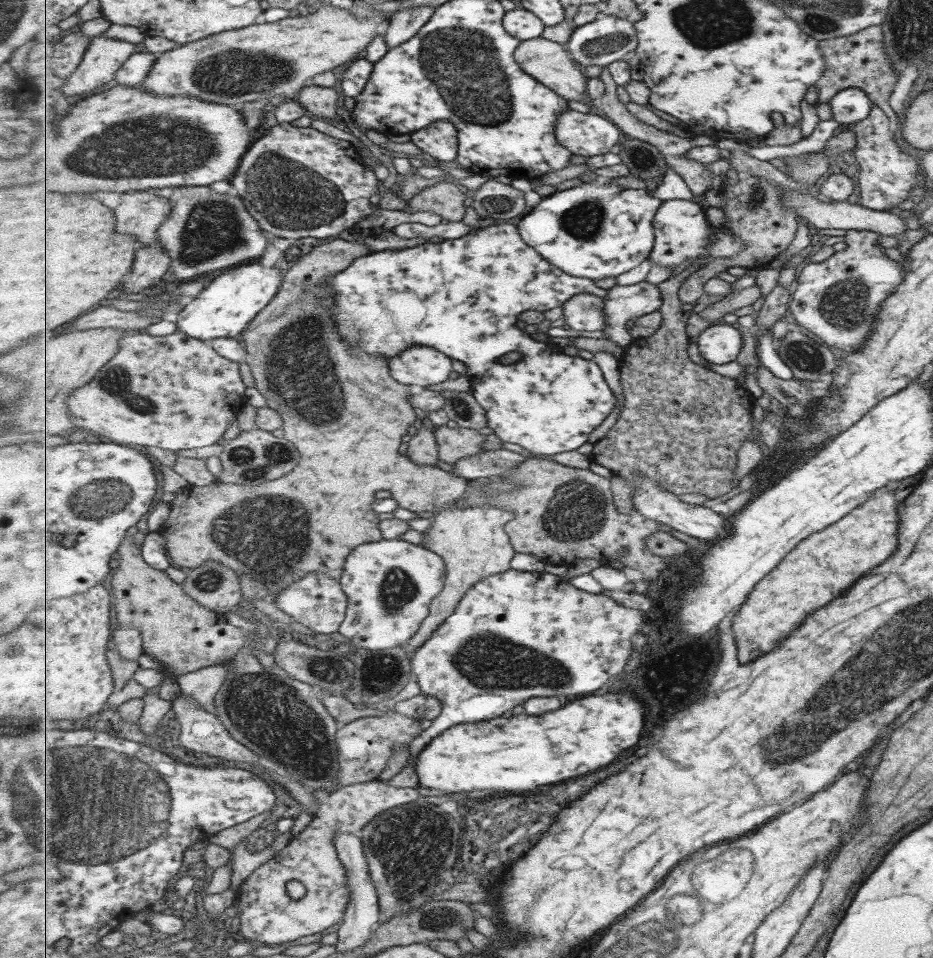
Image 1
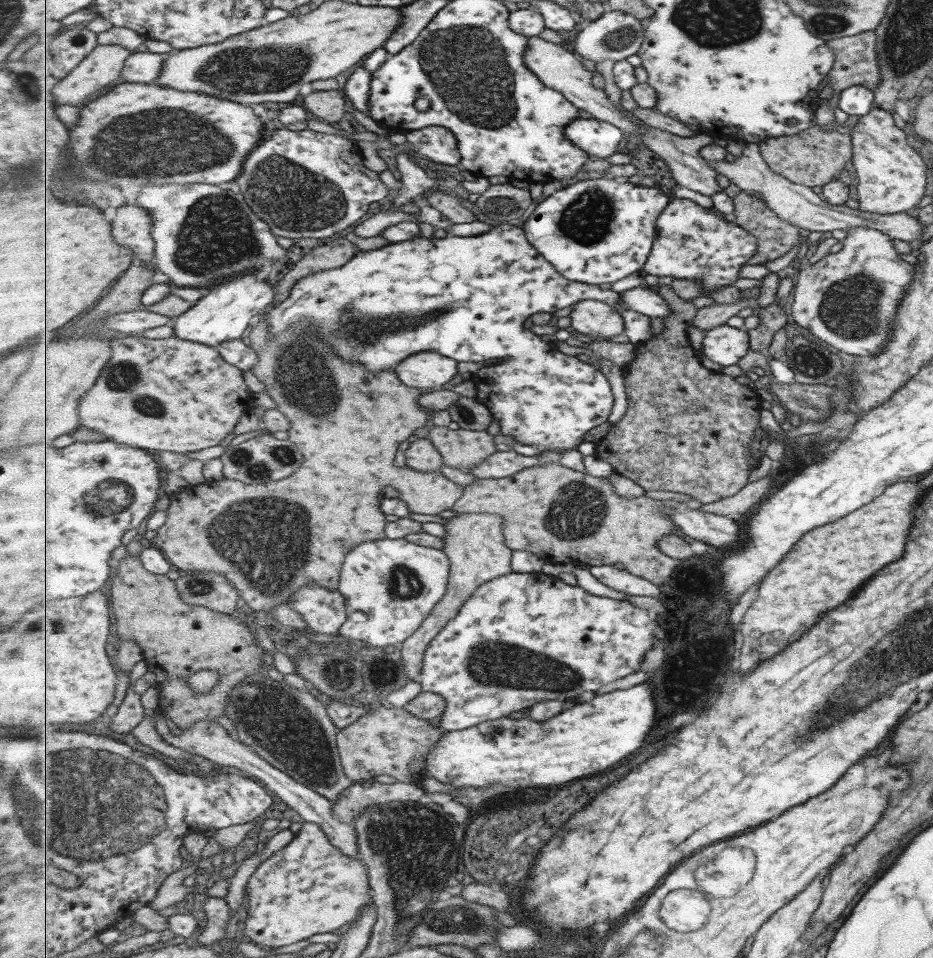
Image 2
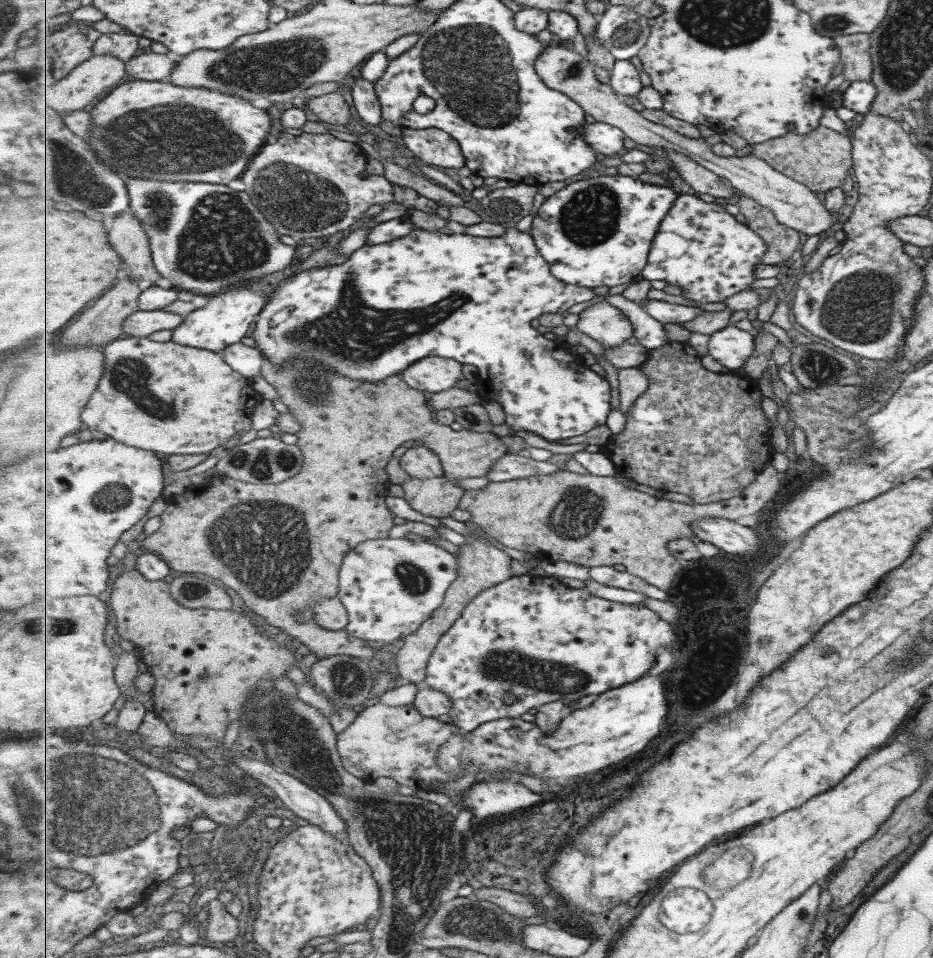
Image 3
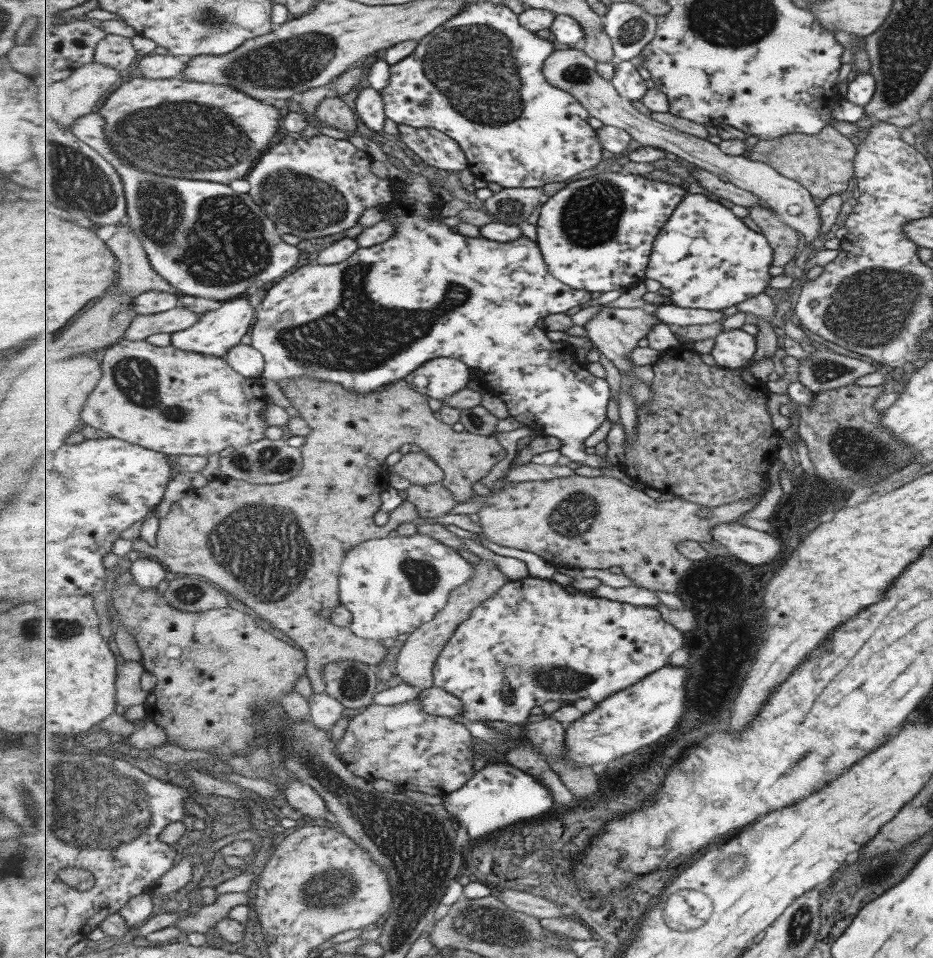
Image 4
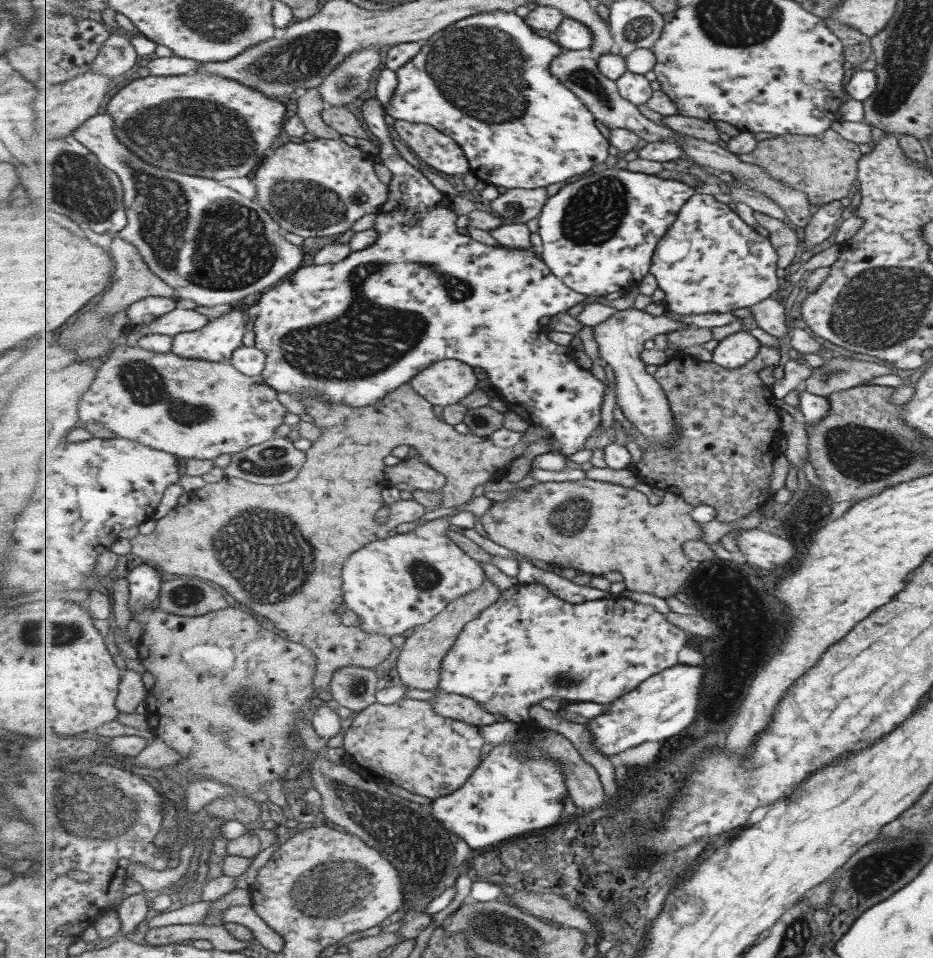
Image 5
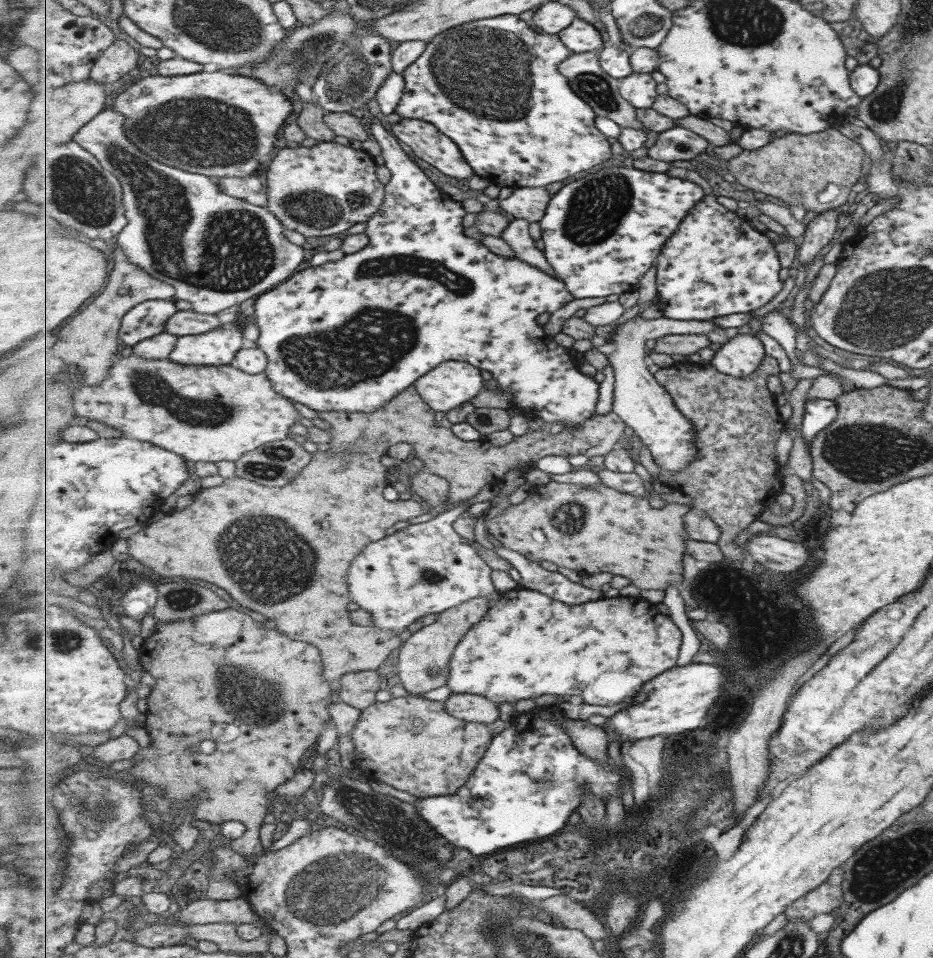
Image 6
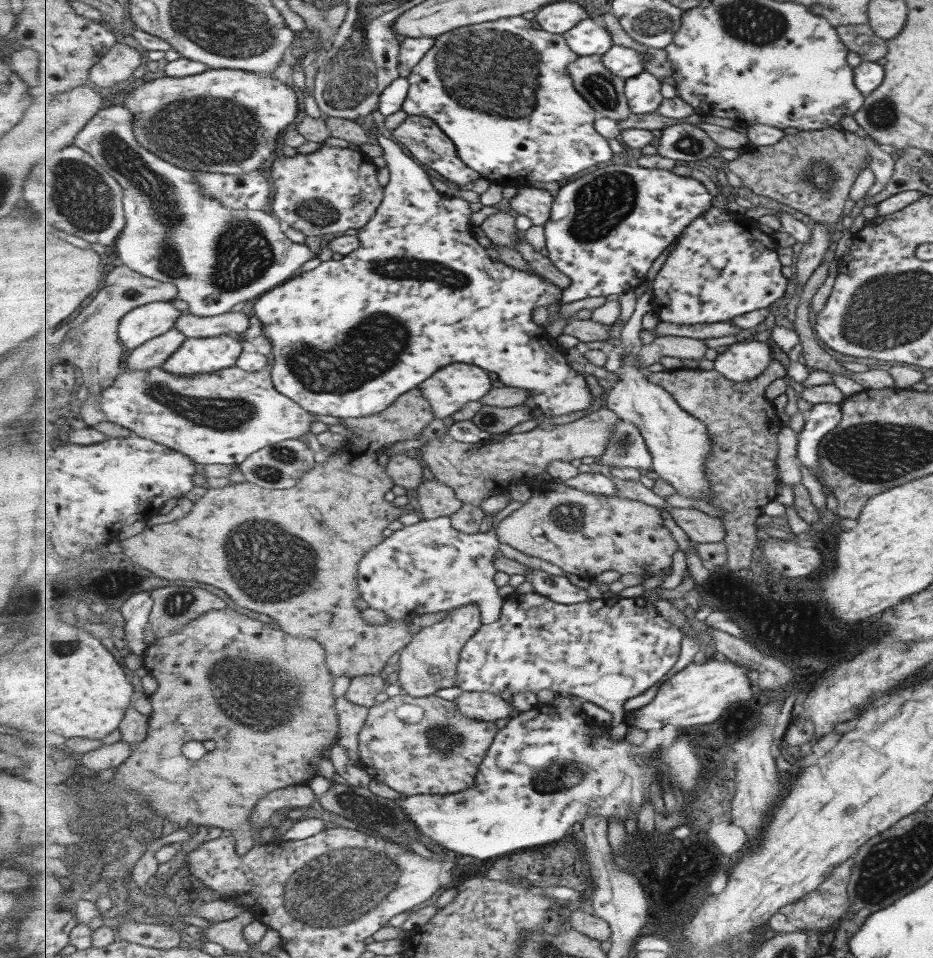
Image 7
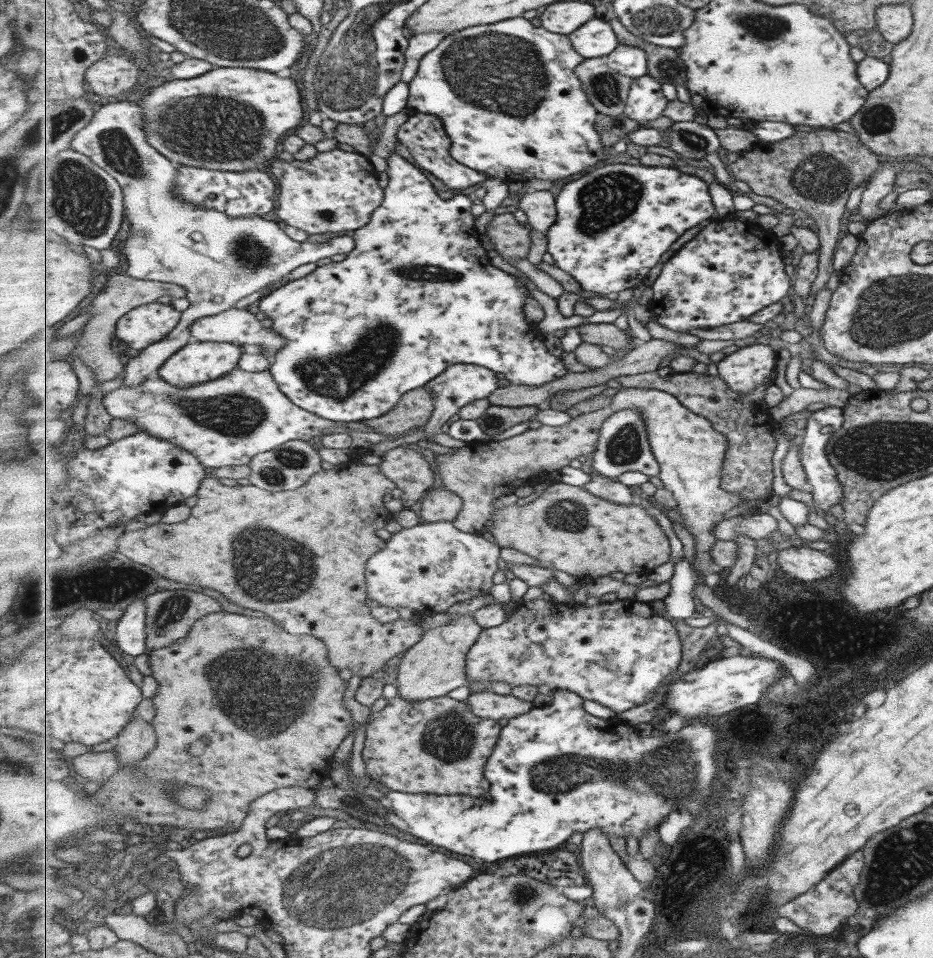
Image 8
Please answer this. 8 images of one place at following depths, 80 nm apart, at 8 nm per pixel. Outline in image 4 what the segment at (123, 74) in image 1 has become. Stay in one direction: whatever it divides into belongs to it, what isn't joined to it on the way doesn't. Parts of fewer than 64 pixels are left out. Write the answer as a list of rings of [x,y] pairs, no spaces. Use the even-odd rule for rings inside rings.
[[[171,54],[145,55],[136,63],[136,68],[144,78],[175,79],[187,68],[191,57],[180,57]]]

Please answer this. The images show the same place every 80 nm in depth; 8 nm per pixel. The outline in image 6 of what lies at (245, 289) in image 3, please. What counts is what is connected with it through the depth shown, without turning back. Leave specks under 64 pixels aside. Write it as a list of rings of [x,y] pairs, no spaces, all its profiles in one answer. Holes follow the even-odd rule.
[[[228,319],[218,329],[179,337],[170,359],[182,365],[231,365],[241,348],[243,328]]]

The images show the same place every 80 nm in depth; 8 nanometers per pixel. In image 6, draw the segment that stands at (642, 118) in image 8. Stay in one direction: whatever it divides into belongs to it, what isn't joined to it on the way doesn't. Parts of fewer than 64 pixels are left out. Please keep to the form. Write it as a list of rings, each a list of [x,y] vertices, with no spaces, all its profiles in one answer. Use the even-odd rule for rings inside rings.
[[[634,72],[621,79],[621,94],[639,110],[647,112],[654,106],[658,96],[657,82],[650,73]]]

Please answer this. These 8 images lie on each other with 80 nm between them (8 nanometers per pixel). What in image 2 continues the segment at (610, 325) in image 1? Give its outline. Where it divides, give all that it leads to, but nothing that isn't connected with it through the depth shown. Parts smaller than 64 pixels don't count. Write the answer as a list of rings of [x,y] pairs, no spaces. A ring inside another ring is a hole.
[[[639,285],[623,291],[620,295],[622,296],[622,306],[627,310],[634,310],[649,317],[662,319],[672,313],[665,298],[659,292],[651,290],[649,286],[641,287]]]

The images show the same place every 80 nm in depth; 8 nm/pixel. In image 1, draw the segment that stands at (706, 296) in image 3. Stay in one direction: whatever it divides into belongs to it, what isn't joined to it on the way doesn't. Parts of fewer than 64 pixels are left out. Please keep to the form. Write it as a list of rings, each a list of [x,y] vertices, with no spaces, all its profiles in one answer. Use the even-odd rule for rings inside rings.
[[[685,199],[666,200],[662,202],[661,208],[655,215],[654,220],[656,243],[650,255],[651,266],[661,265],[671,268],[689,268],[693,260],[699,256],[710,256],[707,263],[715,263],[715,260],[734,257],[743,248],[742,238],[732,234],[725,228],[717,229],[713,234],[713,229],[707,221],[707,216],[701,206],[695,201]]]

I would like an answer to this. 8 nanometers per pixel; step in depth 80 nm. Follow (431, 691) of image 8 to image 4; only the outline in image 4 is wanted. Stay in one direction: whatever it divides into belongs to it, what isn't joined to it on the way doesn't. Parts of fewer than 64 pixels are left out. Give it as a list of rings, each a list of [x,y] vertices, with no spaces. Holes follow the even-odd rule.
[[[479,560],[475,566],[474,579],[467,581],[465,585],[453,589],[445,608],[431,622],[422,624],[415,632],[409,634],[401,646],[396,668],[398,674],[403,677],[405,683],[418,687],[419,690],[434,686],[434,666],[443,647],[451,640],[452,634],[458,626],[465,622],[477,606],[494,597],[499,589],[506,585],[507,575],[497,568],[493,560]]]

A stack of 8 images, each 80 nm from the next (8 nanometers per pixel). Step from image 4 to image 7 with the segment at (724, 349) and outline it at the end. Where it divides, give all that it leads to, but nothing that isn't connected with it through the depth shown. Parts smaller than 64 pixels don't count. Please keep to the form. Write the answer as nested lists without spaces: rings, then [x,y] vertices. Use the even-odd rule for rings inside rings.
[[[745,339],[732,344],[714,361],[714,368],[736,383],[761,377],[774,359],[771,358],[771,347],[767,341]]]

